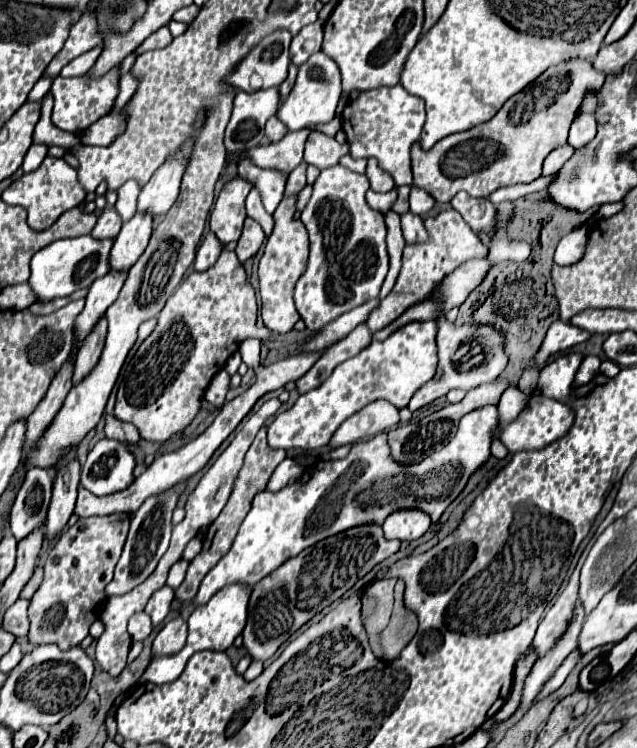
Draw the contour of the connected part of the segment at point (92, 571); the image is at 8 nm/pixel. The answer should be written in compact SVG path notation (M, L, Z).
M127 513L79 519L73 527L59 533L45 565L43 581L29 599L29 631L27 641L33 645L57 645L61 651L77 647L105 605L105 585L113 579L113 569L121 557L129 529Z

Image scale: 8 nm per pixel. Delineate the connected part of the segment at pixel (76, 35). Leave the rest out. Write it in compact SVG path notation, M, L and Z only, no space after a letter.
M83 13L83 17L79 19L79 23L75 23L71 27L71 35L65 41L65 47L61 49L61 53L49 63L45 75L49 77L57 77L61 73L61 69L73 61L75 57L91 51L93 47L97 47L101 43L101 37L97 33L97 21L91 19L89 13Z

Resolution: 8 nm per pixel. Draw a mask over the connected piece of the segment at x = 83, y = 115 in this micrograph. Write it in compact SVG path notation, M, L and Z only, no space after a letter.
M119 65L113 67L109 73L101 75L101 77L93 77L93 75L81 75L81 77L57 77L61 81L53 81L51 93L55 97L55 105L53 105L53 115L51 121L55 127L59 127L61 131L69 133L83 133L89 125L93 125L97 119L105 117L113 105L115 99L119 95Z

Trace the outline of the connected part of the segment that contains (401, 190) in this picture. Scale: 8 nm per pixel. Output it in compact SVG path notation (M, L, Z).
M397 187L397 201L391 205L391 211L399 215L409 211L409 187Z

